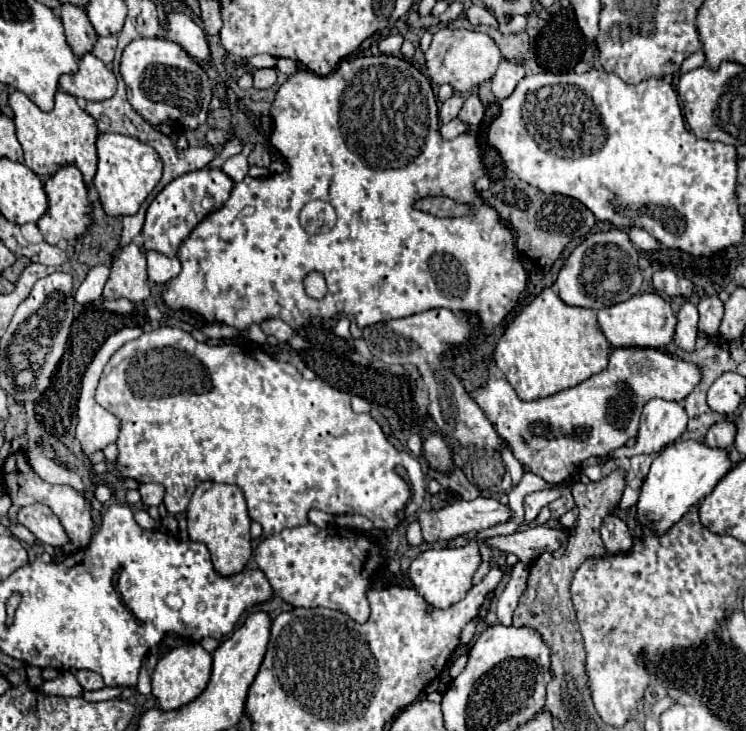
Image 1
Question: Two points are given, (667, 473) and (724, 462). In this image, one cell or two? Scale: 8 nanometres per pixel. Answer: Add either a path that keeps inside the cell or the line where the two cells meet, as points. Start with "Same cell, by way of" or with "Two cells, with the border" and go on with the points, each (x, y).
Same cell, by way of (669, 469)

